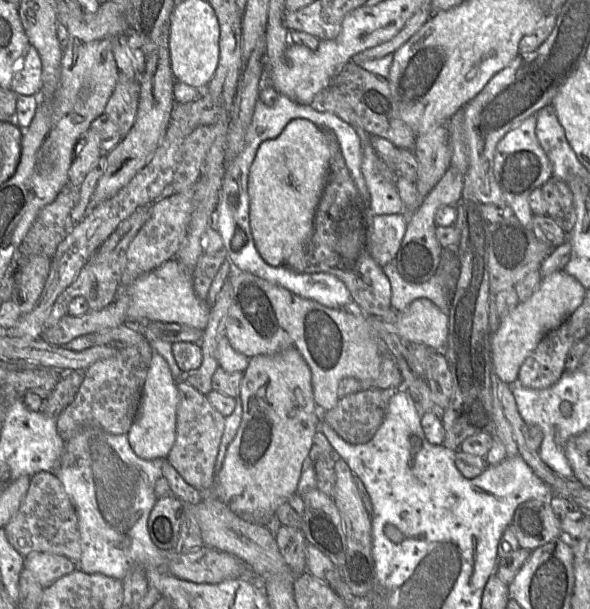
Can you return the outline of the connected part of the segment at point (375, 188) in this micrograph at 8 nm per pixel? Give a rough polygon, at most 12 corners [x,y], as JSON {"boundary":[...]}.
{"boundary":[[364,142],[361,171],[375,215],[400,214],[403,201],[394,183],[376,168]]}

